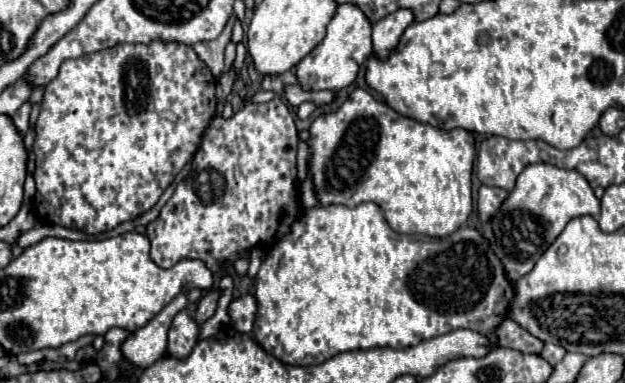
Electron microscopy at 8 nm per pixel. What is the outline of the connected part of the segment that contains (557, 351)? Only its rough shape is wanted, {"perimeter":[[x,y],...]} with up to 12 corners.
{"perimeter":[[552,344],[544,346],[540,352],[546,362],[552,366],[564,358],[566,350]]}

